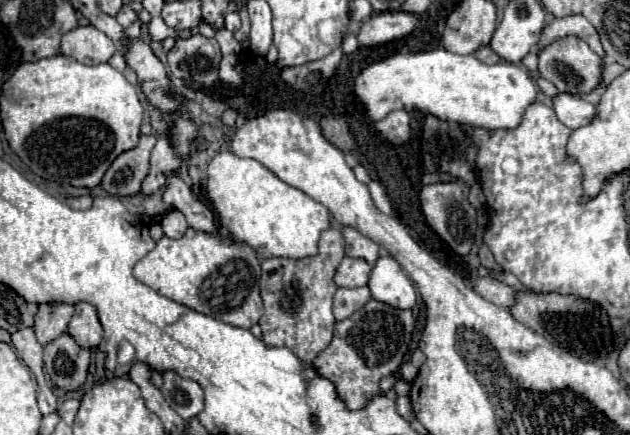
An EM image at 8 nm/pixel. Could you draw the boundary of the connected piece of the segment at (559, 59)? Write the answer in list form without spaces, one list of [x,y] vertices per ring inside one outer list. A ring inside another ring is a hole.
[[[564,36],[564,38],[548,44],[546,48],[540,50],[538,58],[540,58],[540,62],[538,62],[540,76],[550,80],[552,84],[556,84],[556,88],[560,92],[588,94],[590,90],[594,90],[600,84],[602,58],[594,50],[590,50],[590,46],[578,36]]]

